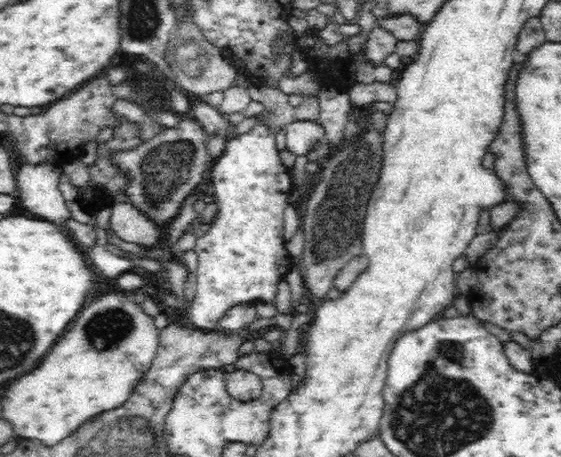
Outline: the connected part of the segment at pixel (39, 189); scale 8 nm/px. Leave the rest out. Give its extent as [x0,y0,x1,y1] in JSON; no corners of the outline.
[16,162,71,226]

